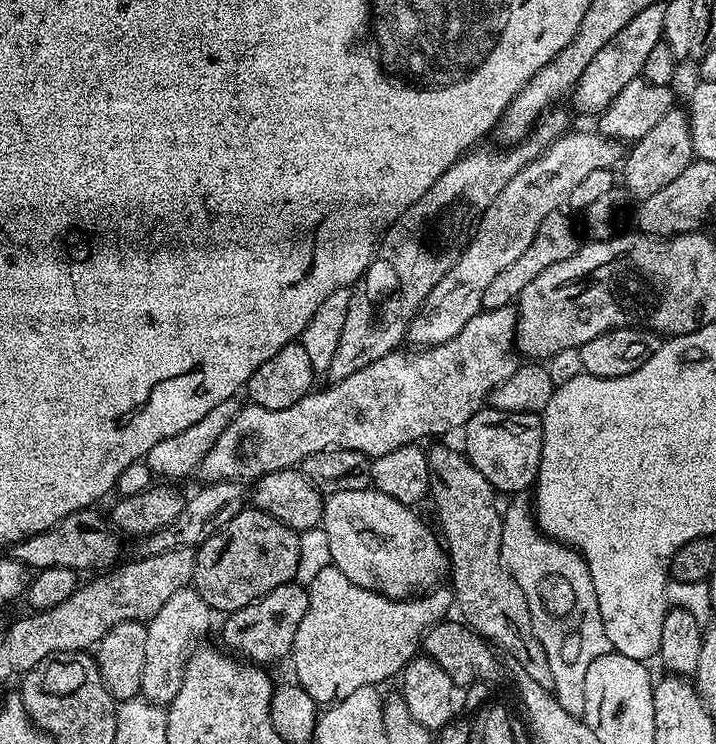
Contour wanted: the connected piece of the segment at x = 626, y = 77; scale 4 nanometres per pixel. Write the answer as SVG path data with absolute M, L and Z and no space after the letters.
M657 2L654 6L646 6L638 18L634 18L598 54L594 54L594 59L590 61L590 66L582 70L575 88L570 93L570 100L576 103L576 108L580 112L593 112L599 114L607 110L610 102L622 94L622 89L626 82L637 79L641 75L643 66L646 65L646 58L650 55L650 50L654 49L656 43L662 40L664 35L664 19L666 10L663 3Z

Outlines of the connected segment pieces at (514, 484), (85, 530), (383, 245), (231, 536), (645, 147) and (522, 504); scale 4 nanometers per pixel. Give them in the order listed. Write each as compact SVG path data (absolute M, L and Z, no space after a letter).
M485 406L468 419L462 429L463 455L490 482L497 493L524 494L536 483L542 458L542 419L534 412L507 412Z
M84 508L81 512L70 514L59 520L50 530L42 530L33 536L27 536L25 540L11 545L10 555L32 570L49 568L50 566L66 566L83 570L83 568L100 568L96 570L108 570L121 559L121 537L114 531L111 523L104 520L92 508Z
M556 106L545 112L532 133L518 144L496 148L480 146L465 152L414 206L406 209L384 231L371 266L351 289L346 326L342 326L342 338L338 338L334 358L326 365L329 381L350 378L350 374L358 374L362 366L386 358L386 354L397 351L405 343L408 323L420 309L420 303L446 278L454 262L458 262L480 216L486 214L494 198L502 194L506 182L569 131L568 116L561 108Z
M246 506L234 519L195 549L192 584L213 613L231 614L262 599L274 586L293 583L300 568L301 533L270 514Z
M673 106L658 123L627 149L622 160L622 184L627 188L629 197L637 201L650 198L650 194L658 194L662 186L674 182L686 166L690 166L694 159L692 151L692 131L688 125L688 114L683 107Z
M516 498L512 505L503 509L504 525L502 526L502 546L500 556L504 559L504 567L516 579L526 602L530 606L530 618L534 622L534 634L538 634L538 642L542 642L542 650L546 650L546 659L550 661L550 674L554 674L554 695L556 701L570 714L583 717L584 687L586 686L586 670L590 670L590 662L594 658L602 658L602 654L613 651L610 638L606 638L606 626L602 626L602 614L598 610L598 594L594 594L594 582L590 578L590 568L575 548L551 540L536 526L534 508L524 498Z

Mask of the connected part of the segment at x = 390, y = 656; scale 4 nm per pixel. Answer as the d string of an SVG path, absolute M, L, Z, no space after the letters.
M335 566L327 567L318 569L312 584L307 585L306 614L302 614L302 622L298 622L298 634L294 634L290 653L295 683L300 684L310 698L314 698L317 706L327 706L346 698L359 688L383 685L383 680L391 676L399 677L412 657L417 655L428 629L449 619L451 612L448 611L454 608L452 589L448 586L433 586L423 594L394 600L383 592L358 586Z

